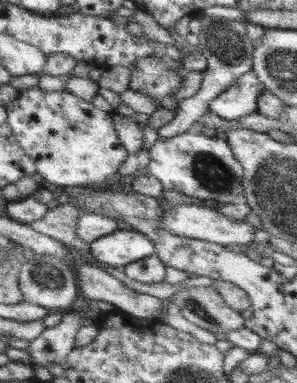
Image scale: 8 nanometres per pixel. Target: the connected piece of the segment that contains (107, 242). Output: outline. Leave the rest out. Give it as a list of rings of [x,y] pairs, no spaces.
[[[134,228],[99,238],[91,244],[91,248],[97,260],[117,268],[127,268],[144,258],[158,255],[153,239]]]

